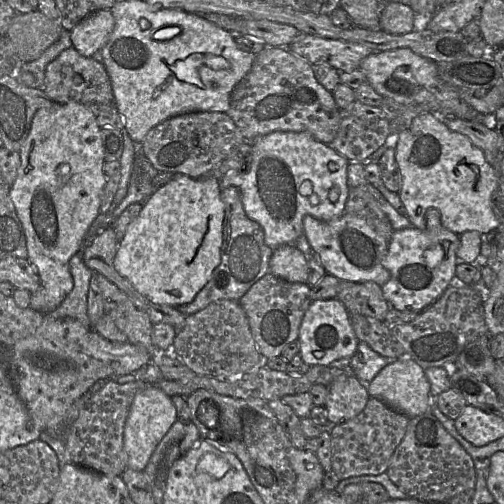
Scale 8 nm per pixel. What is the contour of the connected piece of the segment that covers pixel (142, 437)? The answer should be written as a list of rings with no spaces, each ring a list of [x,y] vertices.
[[[154,385],[136,393],[129,408],[123,436],[125,465],[135,471],[144,471],[152,453],[172,424],[178,419],[171,396]]]

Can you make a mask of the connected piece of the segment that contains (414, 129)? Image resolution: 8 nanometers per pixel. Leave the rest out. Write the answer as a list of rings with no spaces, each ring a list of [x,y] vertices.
[[[426,113],[417,116],[408,129],[397,134],[394,150],[402,176],[402,187],[398,194],[411,225],[425,229],[428,210],[436,209],[440,213],[442,226],[458,236],[467,231],[487,234],[499,227],[500,221],[493,207],[499,176],[485,159],[483,151],[474,146],[466,136],[450,130],[433,114]]]

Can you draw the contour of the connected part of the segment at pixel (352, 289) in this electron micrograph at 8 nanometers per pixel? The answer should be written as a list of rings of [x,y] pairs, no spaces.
[[[340,280],[336,299],[350,314],[361,314],[381,321],[386,320],[391,307],[383,296],[381,286],[372,281]]]

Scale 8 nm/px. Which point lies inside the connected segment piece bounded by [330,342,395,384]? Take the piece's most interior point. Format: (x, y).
(365, 364)

